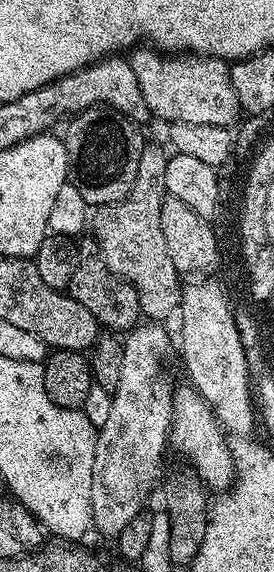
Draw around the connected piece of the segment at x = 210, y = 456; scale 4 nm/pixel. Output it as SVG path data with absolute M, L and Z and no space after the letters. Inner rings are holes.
M192 386L185 387L175 389L172 398L171 445L180 450L185 458L196 467L194 469L195 475L209 489L227 489L234 473L232 470L232 452L229 443L226 440L224 442L225 433L220 424L217 423L216 416L207 401Z

